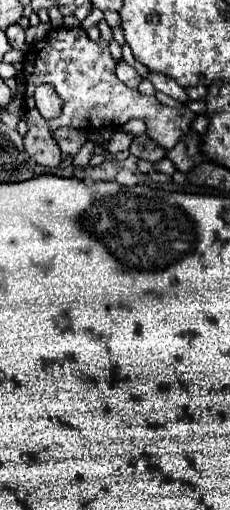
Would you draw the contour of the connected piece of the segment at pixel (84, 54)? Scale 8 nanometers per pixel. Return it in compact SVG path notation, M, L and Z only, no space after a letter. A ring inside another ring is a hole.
M54 28L46 38L32 44L24 56L24 80L26 80L26 122L28 134L24 136L24 148L42 166L56 168L60 164L60 146L52 138L52 132L64 126L80 128L80 130L100 130L108 126L124 126L132 118L140 118L148 126L148 136L156 140L166 150L174 148L174 144L190 132L190 126L196 114L188 108L176 110L162 104L152 104L148 96L138 90L128 88L116 76L116 62L108 50L108 42L92 42L84 28ZM40 84L52 84L62 98L62 116L46 120L34 102L34 88Z

